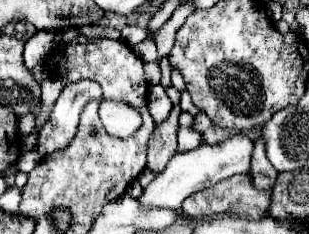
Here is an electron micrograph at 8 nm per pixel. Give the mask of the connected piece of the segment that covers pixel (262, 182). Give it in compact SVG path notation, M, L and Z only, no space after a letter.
M262 138L256 140L256 148L254 148L254 154L252 154L250 176L254 178L254 186L258 186L260 190L272 188L274 180L278 176L278 172L272 168L272 164L266 158L266 140L262 140Z

